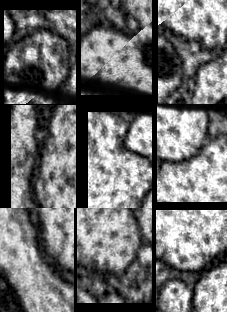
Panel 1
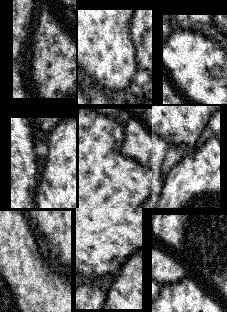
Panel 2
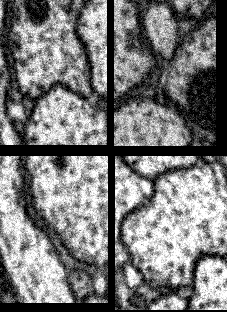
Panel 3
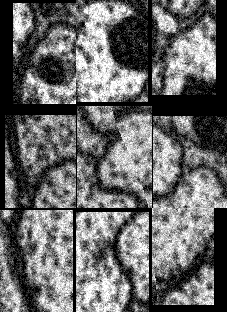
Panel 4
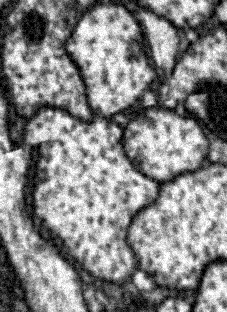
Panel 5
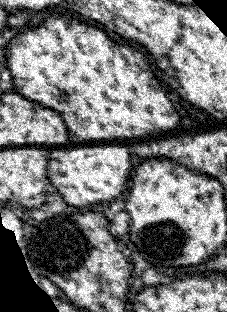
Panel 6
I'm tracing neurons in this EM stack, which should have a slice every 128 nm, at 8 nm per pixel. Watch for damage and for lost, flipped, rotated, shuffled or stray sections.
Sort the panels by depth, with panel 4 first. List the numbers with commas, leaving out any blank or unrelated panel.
4, 6, 1, 2, 5, 3

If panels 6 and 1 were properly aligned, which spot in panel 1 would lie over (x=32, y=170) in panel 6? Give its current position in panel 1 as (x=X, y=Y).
(x=204, y=166)

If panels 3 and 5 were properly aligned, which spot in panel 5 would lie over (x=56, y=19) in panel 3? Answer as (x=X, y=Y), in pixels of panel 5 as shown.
(x=53, y=32)

